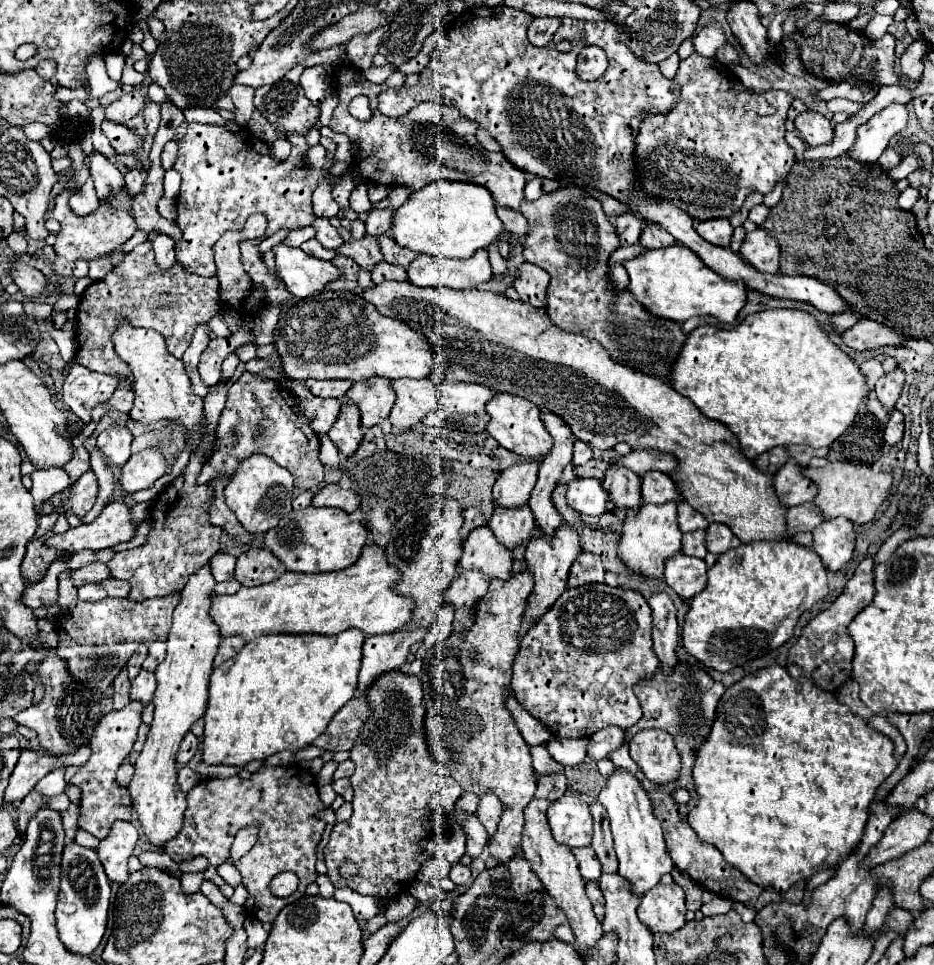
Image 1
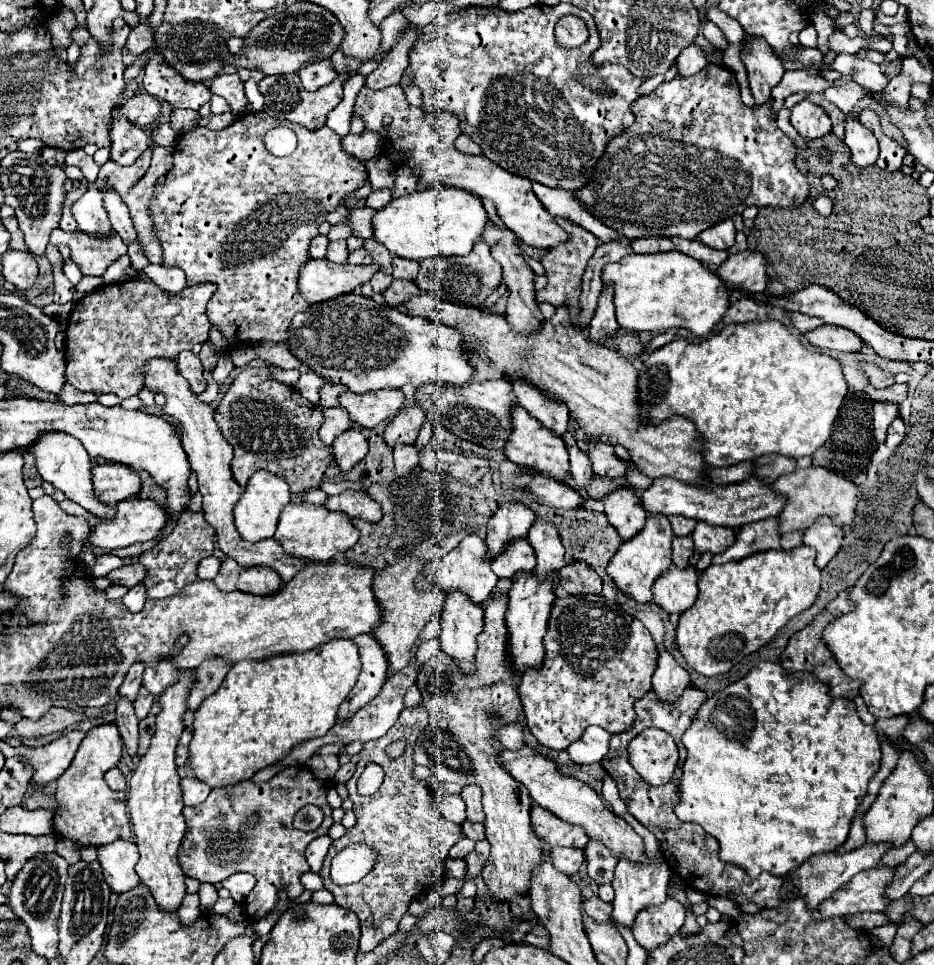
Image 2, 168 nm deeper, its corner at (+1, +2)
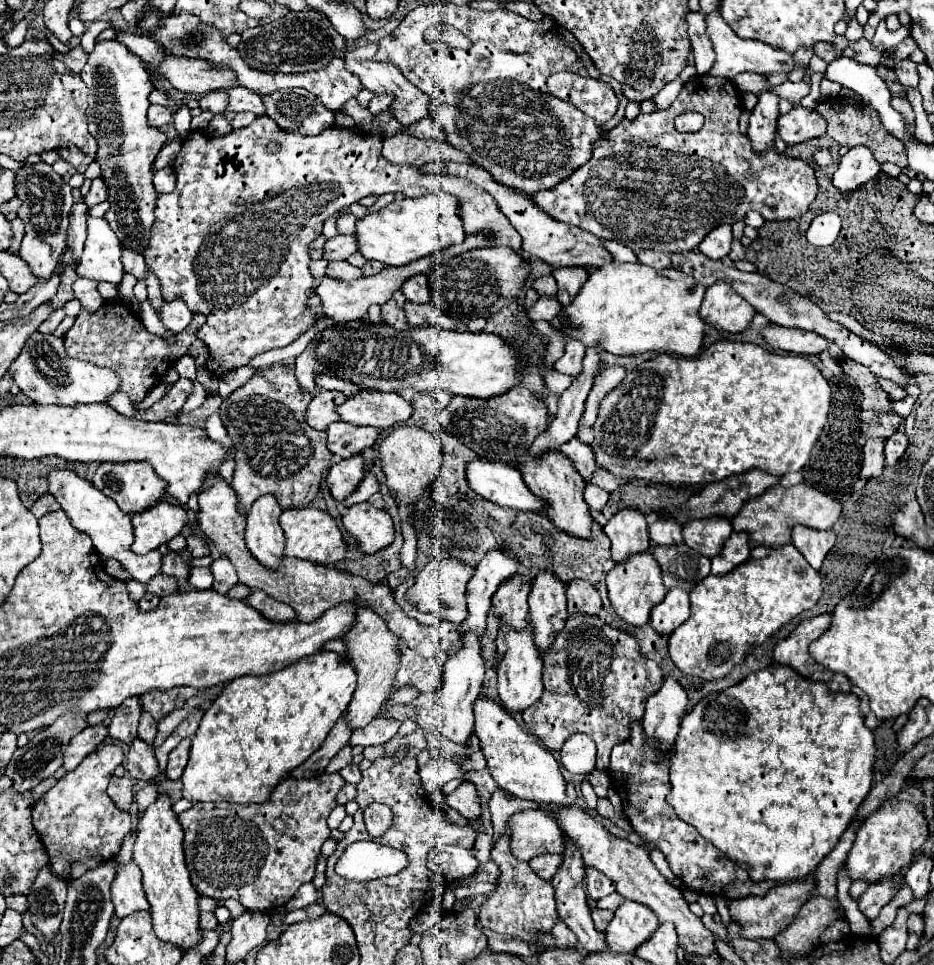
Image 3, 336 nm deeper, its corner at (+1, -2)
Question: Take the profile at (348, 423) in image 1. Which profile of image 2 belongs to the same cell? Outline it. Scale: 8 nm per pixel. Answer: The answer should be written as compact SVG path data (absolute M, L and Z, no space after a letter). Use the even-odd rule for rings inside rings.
M353 428L351 432L343 432L343 436L333 442L333 462L341 472L349 472L357 462L361 462L367 454L365 436Z

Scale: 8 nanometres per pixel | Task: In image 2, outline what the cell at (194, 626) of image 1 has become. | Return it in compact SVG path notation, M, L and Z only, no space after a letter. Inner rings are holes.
M181 672L179 684L171 688L171 692L165 692L159 696L161 712L157 716L157 730L151 740L151 746L147 754L139 760L137 770L129 778L129 792L127 792L127 806L131 814L133 832L137 836L135 844L139 848L139 862L135 872L139 874L141 882L149 888L155 902L159 904L159 910L163 912L177 912L183 896L187 894L185 876L179 866L179 846L185 834L185 818L181 814L183 810L183 798L181 798L181 786L179 786L179 774L175 766L175 748L179 744L179 736L183 732L183 714L187 710L187 686L193 680L193 672Z

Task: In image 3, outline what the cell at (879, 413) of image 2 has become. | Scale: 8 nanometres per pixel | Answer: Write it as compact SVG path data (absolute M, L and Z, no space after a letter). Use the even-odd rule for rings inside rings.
M869 438L867 444L863 446L863 468L861 468L861 478L877 478L883 472L885 458L883 458L883 444L885 440L879 438Z

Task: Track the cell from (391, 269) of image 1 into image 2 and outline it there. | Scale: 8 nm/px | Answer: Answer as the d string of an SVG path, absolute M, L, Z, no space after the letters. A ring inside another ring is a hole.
M393 280L391 288L387 288L387 292L383 292L383 294L376 296L374 293L373 298L375 299L377 297L383 304L387 304L387 306L399 308L399 306L403 306L409 298L419 296L419 294L421 294L421 290L415 286L415 282Z

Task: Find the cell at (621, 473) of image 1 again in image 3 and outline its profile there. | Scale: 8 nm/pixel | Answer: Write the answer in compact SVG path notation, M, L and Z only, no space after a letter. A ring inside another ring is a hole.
M621 508L603 530L611 540L611 558L615 562L623 562L627 556L645 552L651 546L647 518L637 508Z

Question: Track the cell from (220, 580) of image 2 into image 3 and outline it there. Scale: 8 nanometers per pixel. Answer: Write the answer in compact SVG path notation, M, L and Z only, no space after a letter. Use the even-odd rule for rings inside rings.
M217 558L213 564L211 564L211 570L213 570L213 590L219 592L219 594L227 594L235 584L237 584L237 570L235 566L225 558Z

